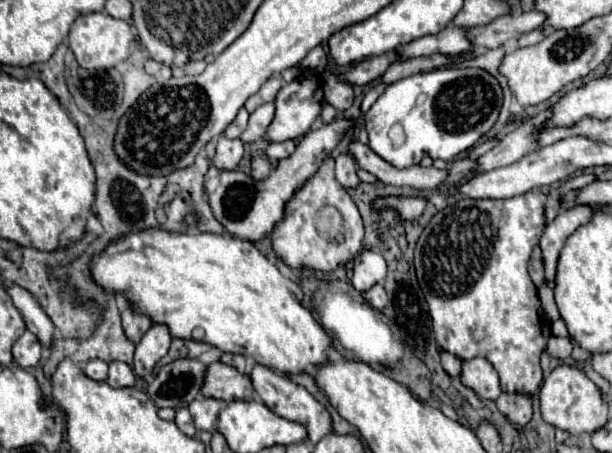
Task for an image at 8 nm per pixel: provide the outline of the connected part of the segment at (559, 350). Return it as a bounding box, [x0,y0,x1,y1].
[546,336,572,360]

